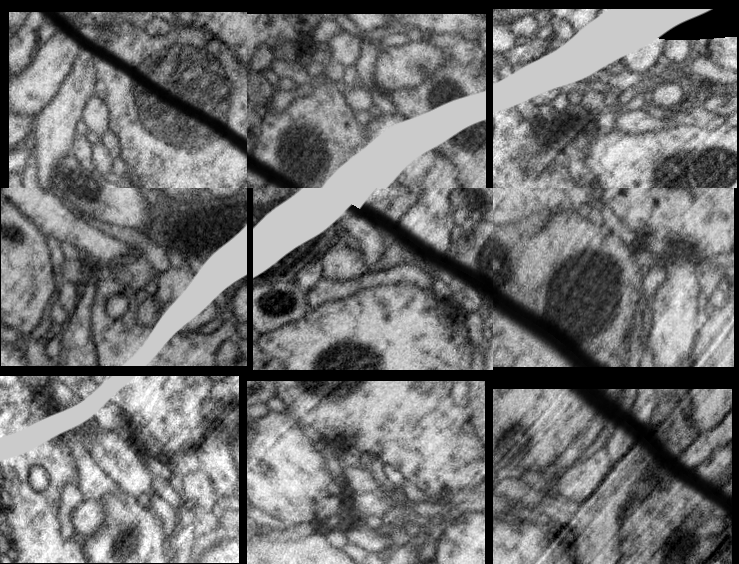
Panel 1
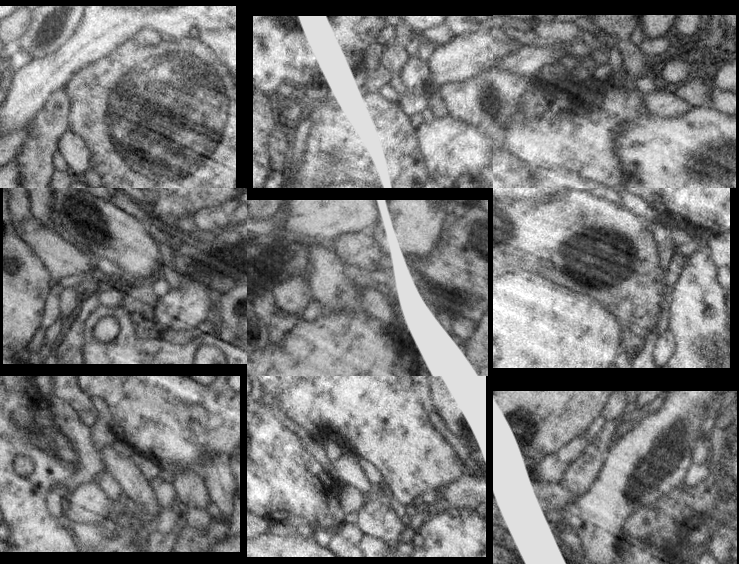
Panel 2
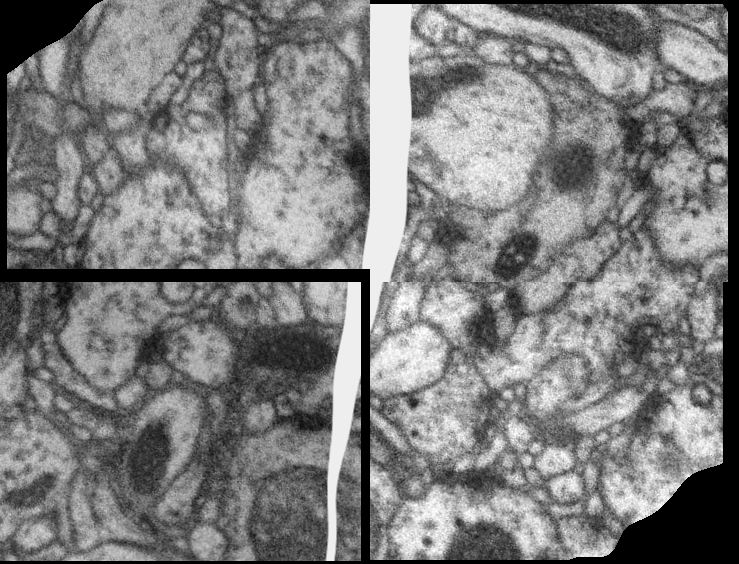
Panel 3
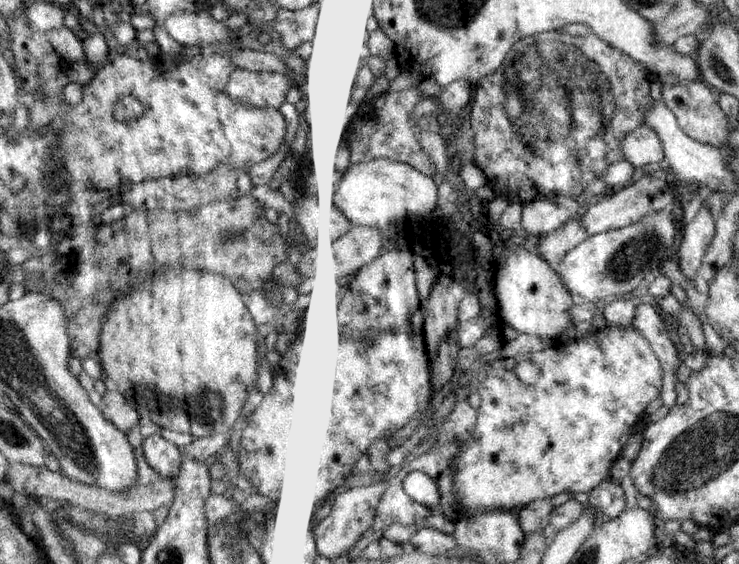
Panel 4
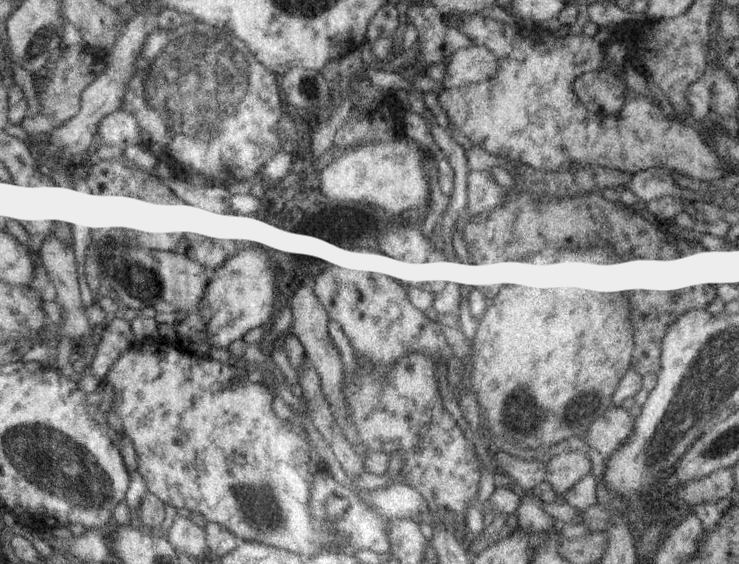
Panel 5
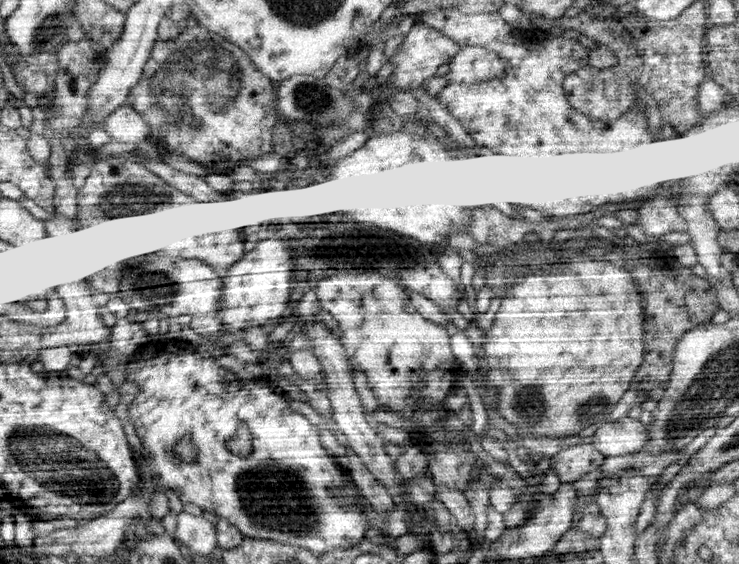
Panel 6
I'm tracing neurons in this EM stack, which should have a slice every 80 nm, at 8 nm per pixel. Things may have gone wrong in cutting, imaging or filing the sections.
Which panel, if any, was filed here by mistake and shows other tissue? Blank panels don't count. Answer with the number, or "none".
none

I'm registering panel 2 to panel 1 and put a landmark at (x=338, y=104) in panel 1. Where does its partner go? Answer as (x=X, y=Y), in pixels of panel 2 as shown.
(x=382, y=107)

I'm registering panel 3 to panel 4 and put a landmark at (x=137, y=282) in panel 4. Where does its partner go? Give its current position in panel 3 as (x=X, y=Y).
(x=564, y=158)

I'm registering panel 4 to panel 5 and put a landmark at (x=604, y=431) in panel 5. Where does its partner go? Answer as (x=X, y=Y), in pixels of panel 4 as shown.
(x=122, y=416)

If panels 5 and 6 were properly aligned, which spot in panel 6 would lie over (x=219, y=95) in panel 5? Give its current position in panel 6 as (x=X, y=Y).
(x=217, y=99)

